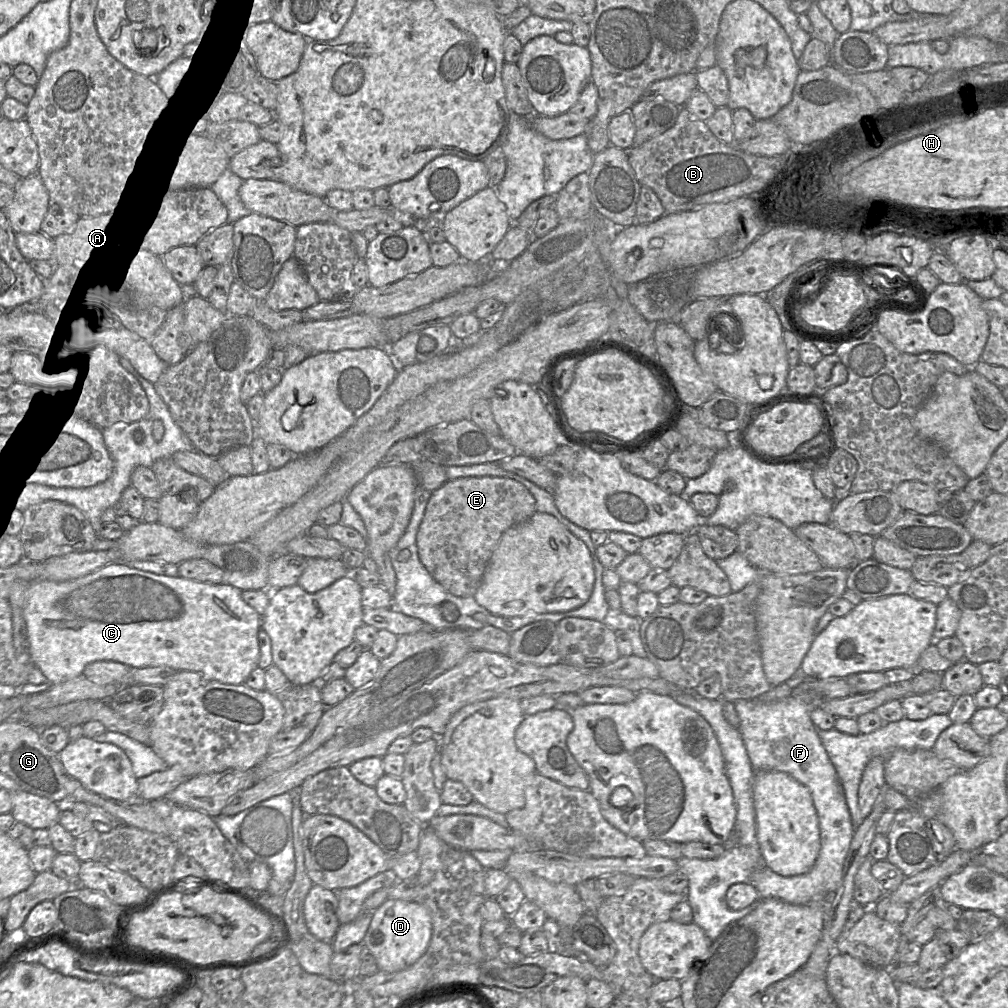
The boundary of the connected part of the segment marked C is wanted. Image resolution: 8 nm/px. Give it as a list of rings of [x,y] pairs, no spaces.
[[[122,561],[111,562],[104,567],[75,580],[54,582],[37,579],[28,584],[23,615],[27,628],[29,655],[32,663],[41,670],[47,682],[58,684],[83,675],[84,668],[96,661],[114,661],[130,668],[167,666],[175,671],[193,671],[203,674],[209,680],[238,685],[243,684],[250,673],[258,667],[260,651],[258,632],[261,629],[261,616],[242,598],[242,590],[229,584],[199,582],[180,576],[171,577],[145,572]]]

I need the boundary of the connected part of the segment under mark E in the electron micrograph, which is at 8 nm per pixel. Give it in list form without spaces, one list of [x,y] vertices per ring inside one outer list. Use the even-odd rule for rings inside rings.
[[[484,476],[449,480],[432,492],[419,527],[420,561],[446,591],[458,597],[473,597],[503,533],[535,512],[535,498],[513,479]]]

